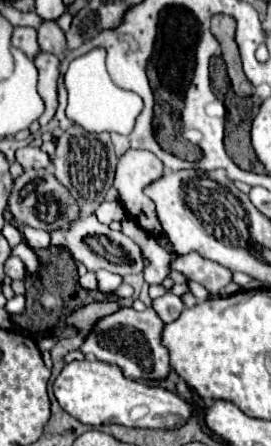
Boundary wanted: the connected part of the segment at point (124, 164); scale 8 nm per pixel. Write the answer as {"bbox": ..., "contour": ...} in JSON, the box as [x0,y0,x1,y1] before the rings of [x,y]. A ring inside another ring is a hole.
{"bbox":[113,151,165,235],"contour":[[[127,151],[121,159],[119,159],[119,163],[117,163],[117,173],[115,173],[115,183],[113,183],[113,187],[119,191],[119,199],[121,199],[121,203],[123,203],[123,207],[127,209],[127,213],[129,213],[129,217],[141,227],[141,229],[145,229],[147,233],[151,233],[151,235],[165,235],[165,231],[163,231],[163,227],[161,227],[161,223],[157,221],[157,211],[155,211],[155,205],[153,205],[153,201],[149,199],[149,197],[145,197],[145,193],[143,193],[143,189],[149,185],[149,183],[153,183],[153,181],[157,181],[157,179],[161,179],[163,177],[163,163],[151,153],[151,151]]]}

